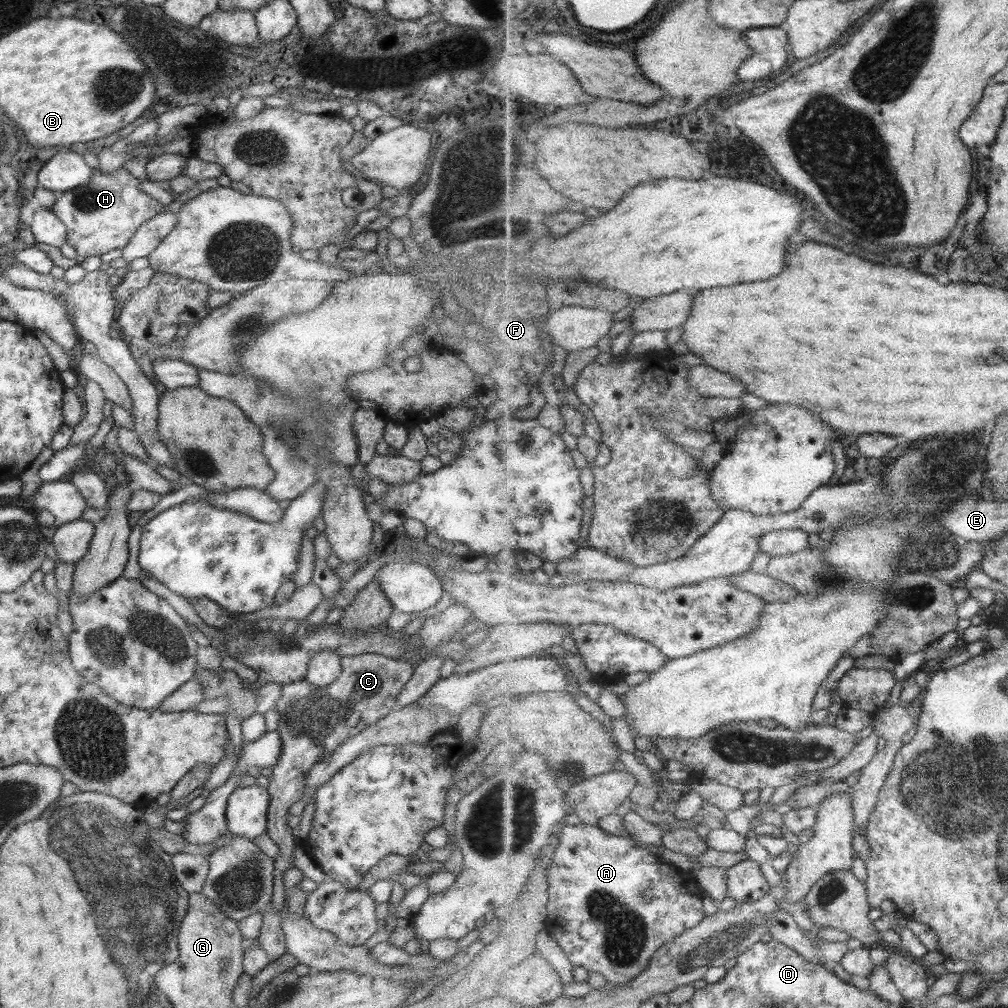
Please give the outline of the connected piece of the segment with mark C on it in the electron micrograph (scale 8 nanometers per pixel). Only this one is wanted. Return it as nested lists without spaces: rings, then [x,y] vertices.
[[[363,653],[340,657],[339,676],[323,688],[316,689],[304,678],[282,685],[282,696],[272,708],[277,709],[279,714],[275,731],[282,745],[266,788],[269,798],[266,833],[277,846],[278,854],[292,856],[295,840],[285,818],[293,802],[300,800],[308,770],[323,758],[329,758],[329,754],[346,738],[355,736],[393,710],[399,691],[413,674],[414,667],[406,657],[397,661],[380,654]]]

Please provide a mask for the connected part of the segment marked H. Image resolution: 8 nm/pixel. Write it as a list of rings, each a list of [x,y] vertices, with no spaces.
[[[99,168],[91,170],[90,181],[85,186],[57,195],[51,212],[66,228],[66,243],[77,256],[101,256],[115,248],[122,249],[143,222],[160,212],[159,204],[139,189],[139,180],[123,168],[104,175]]]

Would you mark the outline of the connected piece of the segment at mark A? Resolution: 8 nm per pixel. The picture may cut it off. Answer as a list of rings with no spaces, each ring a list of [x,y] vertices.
[[[581,822],[578,825],[565,824],[562,830],[561,840],[559,846],[554,850],[553,858],[548,862],[550,897],[548,900],[548,918],[545,923],[575,967],[582,967],[587,971],[598,972],[603,975],[608,983],[625,986],[631,980],[639,977],[643,971],[647,970],[651,959],[653,959],[653,955],[655,955],[655,952],[659,948],[663,947],[663,944],[667,944],[674,938],[677,938],[677,936],[681,936],[687,929],[695,928],[706,917],[705,912],[703,912],[703,901],[705,898],[700,893],[696,879],[679,868],[666,863],[659,854],[649,854],[630,835],[627,837],[615,836],[608,834],[598,825],[593,826]]]

